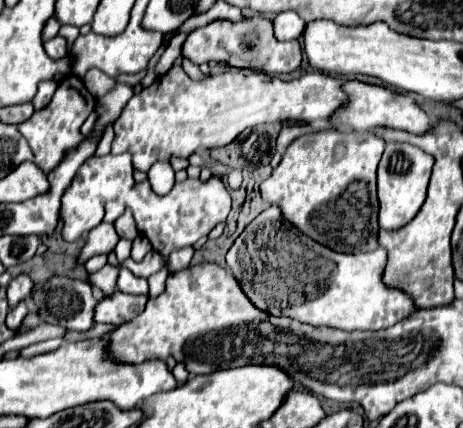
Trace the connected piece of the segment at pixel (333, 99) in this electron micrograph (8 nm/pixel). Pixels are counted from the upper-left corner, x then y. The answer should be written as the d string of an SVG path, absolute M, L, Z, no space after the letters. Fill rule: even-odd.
M174 63L172 69L156 81L136 93L124 107L120 119L114 127L114 141L112 141L112 155L118 153L130 153L132 155L132 167L136 171L148 171L156 161L170 161L172 157L184 157L188 159L198 149L216 149L230 145L244 129L262 125L262 123L274 123L274 121L328 121L330 115L348 103L348 97L344 95L344 79L342 77L330 77L320 71L304 73L298 79L282 81L278 77L268 77L264 73L256 73L250 69L230 69L224 73L210 73L208 77L194 81L190 79L180 63Z

